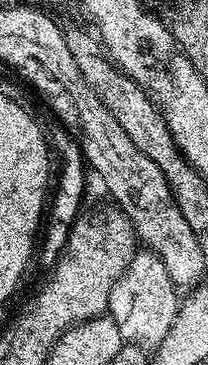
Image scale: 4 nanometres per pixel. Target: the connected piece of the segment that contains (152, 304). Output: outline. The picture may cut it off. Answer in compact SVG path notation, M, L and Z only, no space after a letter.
M147 249L139 250L110 295L107 312L120 328L123 342L154 349L171 330L178 313L180 297L163 261Z

